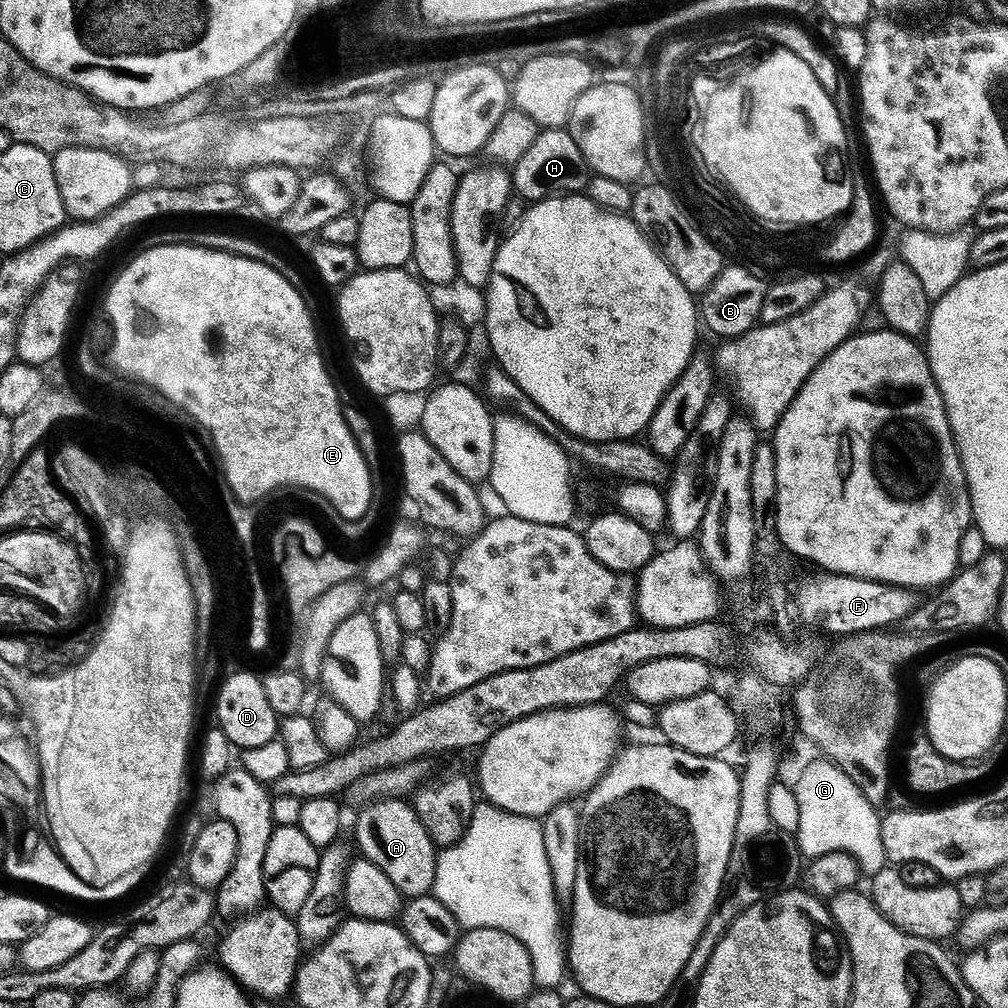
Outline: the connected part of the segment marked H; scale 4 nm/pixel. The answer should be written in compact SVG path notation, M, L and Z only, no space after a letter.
M553 128L541 131L530 150L511 169L515 195L527 202L551 200L554 196L575 196L587 193L590 169L582 150L568 130Z

